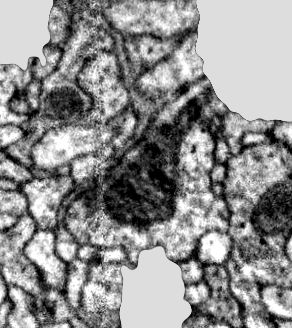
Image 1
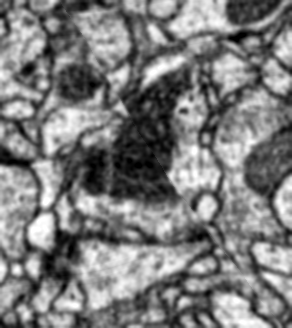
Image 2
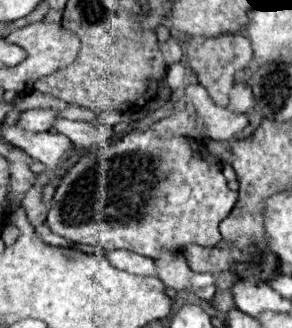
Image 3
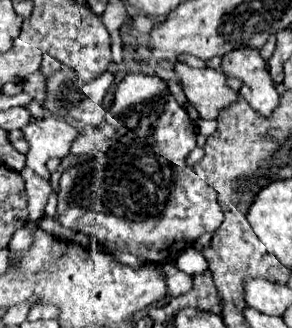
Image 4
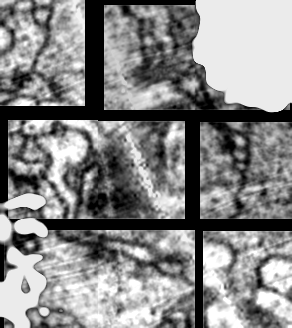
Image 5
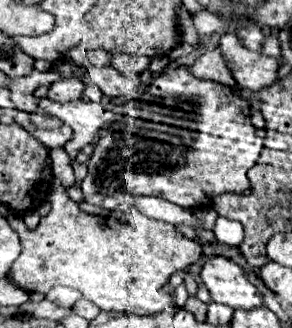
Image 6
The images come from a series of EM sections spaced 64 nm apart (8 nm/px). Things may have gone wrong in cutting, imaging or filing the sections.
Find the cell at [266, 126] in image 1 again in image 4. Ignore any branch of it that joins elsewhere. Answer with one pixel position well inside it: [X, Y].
[206, 88]

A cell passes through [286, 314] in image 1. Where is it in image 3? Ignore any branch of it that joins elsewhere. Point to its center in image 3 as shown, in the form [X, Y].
[254, 298]

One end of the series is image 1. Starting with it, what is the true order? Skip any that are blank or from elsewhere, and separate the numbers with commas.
1, 2, 4, 5, 6, 3

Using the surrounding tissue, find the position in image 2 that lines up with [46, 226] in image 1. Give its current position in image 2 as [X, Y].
[51, 204]

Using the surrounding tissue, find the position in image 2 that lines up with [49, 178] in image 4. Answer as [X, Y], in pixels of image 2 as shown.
[58, 166]

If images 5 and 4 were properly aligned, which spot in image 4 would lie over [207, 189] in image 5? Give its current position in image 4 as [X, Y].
[193, 196]

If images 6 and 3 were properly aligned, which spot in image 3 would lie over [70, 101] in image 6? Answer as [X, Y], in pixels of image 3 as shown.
[37, 133]

